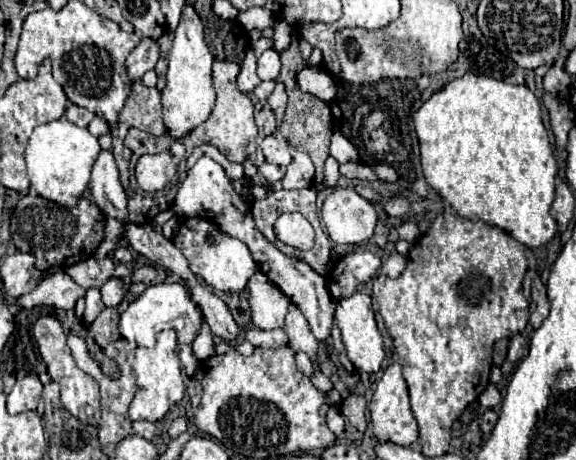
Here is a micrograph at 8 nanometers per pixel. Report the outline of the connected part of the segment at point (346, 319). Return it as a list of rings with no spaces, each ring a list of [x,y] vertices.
[[[353,293],[351,297],[341,299],[335,307],[335,321],[337,321],[337,327],[341,329],[341,339],[343,339],[347,357],[351,359],[355,369],[365,371],[365,373],[377,373],[381,369],[385,351],[383,351],[383,337],[375,323],[371,297],[365,293]]]

